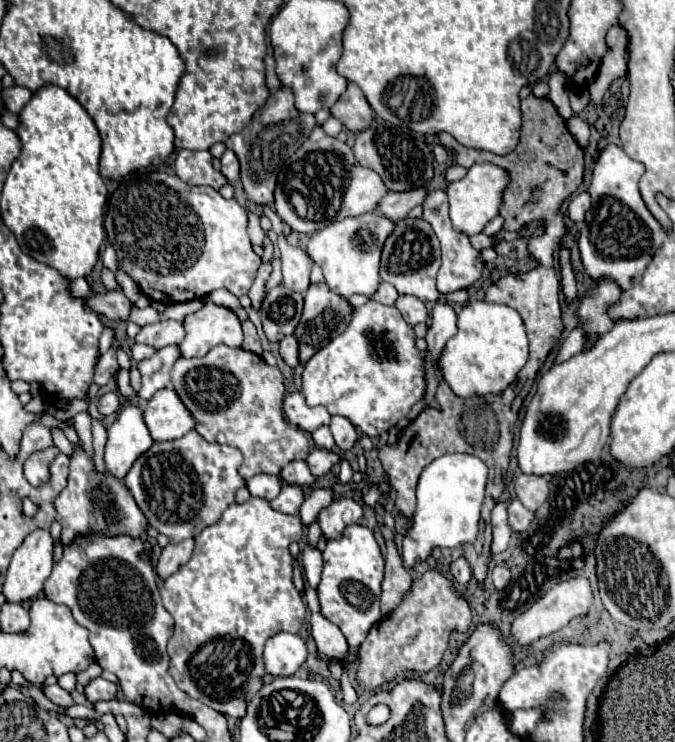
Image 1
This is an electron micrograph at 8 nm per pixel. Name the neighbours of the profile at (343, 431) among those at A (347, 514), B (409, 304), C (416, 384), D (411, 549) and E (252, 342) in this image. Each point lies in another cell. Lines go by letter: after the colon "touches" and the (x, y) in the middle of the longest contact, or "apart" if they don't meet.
A: apart
B: apart
C: touches (349, 422)
D: apart
E: apart

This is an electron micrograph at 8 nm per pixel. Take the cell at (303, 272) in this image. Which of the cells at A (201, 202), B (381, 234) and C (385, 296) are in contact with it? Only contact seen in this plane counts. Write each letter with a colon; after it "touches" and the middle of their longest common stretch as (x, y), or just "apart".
A: apart
B: touches (309, 254)
C: apart

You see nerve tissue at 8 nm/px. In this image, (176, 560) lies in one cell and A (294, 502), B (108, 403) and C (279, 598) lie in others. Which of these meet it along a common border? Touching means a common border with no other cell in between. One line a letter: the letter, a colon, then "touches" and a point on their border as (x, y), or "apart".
A: apart
B: apart
C: touches (182, 564)

